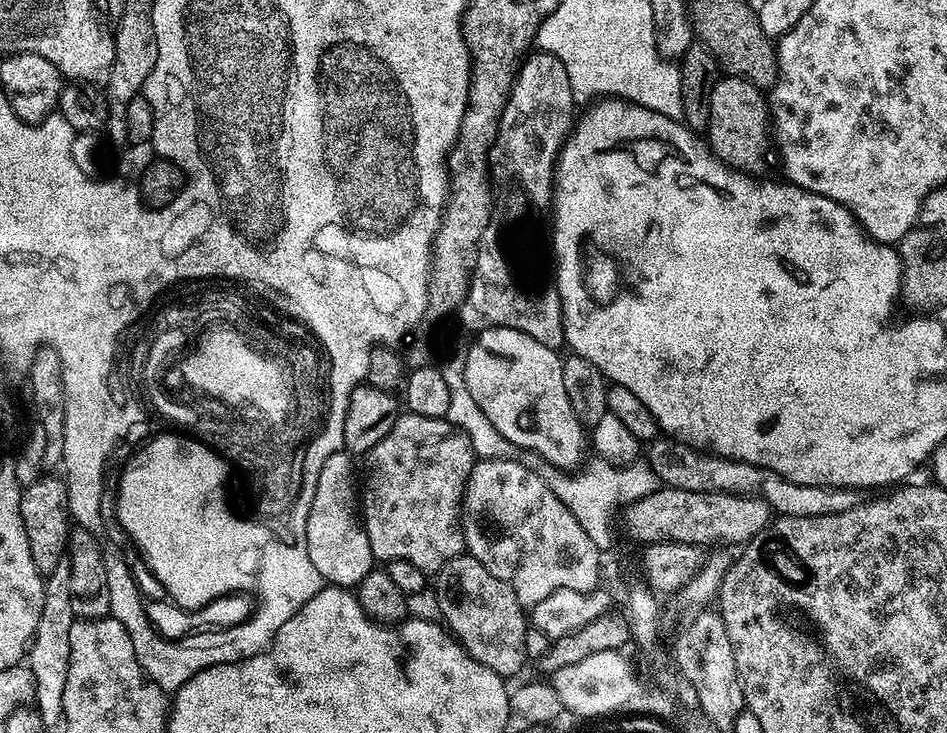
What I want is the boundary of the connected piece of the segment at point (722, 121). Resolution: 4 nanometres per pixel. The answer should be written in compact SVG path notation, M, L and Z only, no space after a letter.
M725 75L710 90L710 118L706 143L716 157L738 172L760 174L768 160L770 104L765 93L740 76Z

